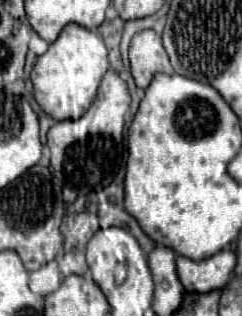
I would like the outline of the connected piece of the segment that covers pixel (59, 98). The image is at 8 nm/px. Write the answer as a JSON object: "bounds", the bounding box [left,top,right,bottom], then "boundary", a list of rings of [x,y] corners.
{"bounds":[32,24,108,120],"boundary":[[[68,24],[60,32],[58,40],[50,44],[48,52],[42,54],[32,70],[34,98],[38,106],[54,120],[78,120],[96,96],[98,84],[108,70],[108,50],[100,34]]]}

